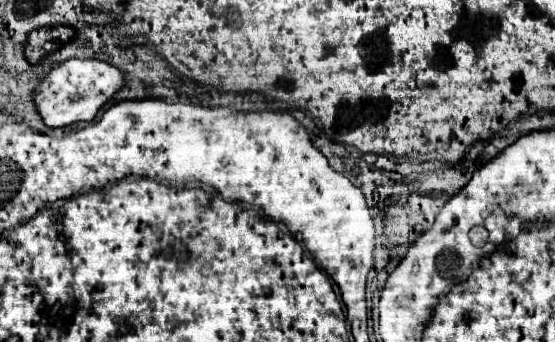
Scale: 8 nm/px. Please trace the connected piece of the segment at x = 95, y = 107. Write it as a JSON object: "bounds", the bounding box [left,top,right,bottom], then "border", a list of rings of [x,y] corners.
{"bounds":[35,59,123,127],"border":[[[67,59],[53,63],[49,73],[35,87],[35,107],[47,127],[65,127],[77,121],[91,121],[97,111],[123,87],[123,73],[99,59]]]}

